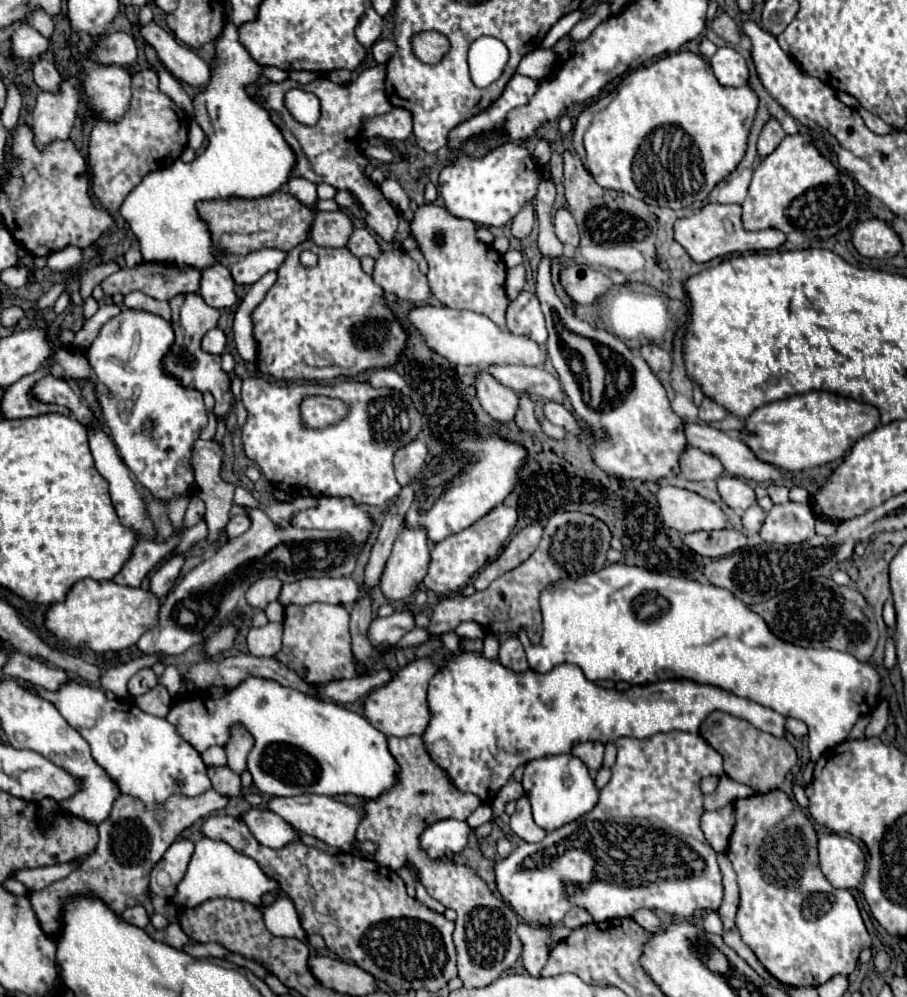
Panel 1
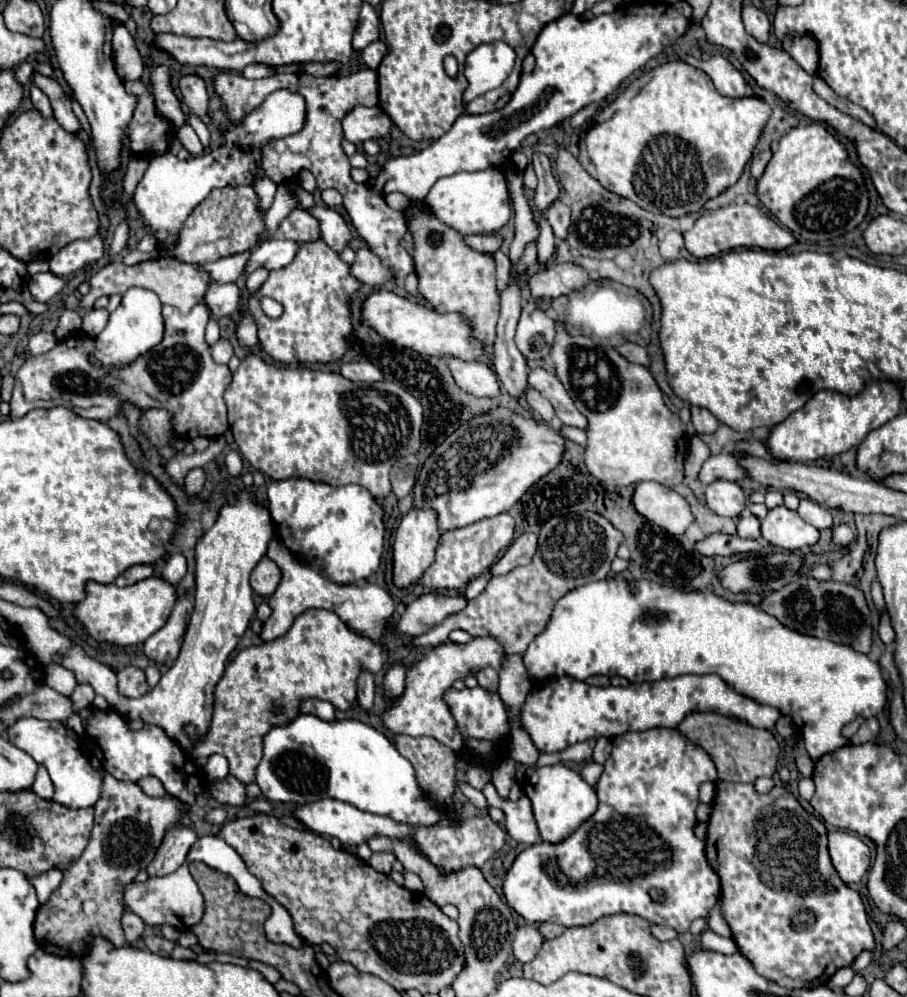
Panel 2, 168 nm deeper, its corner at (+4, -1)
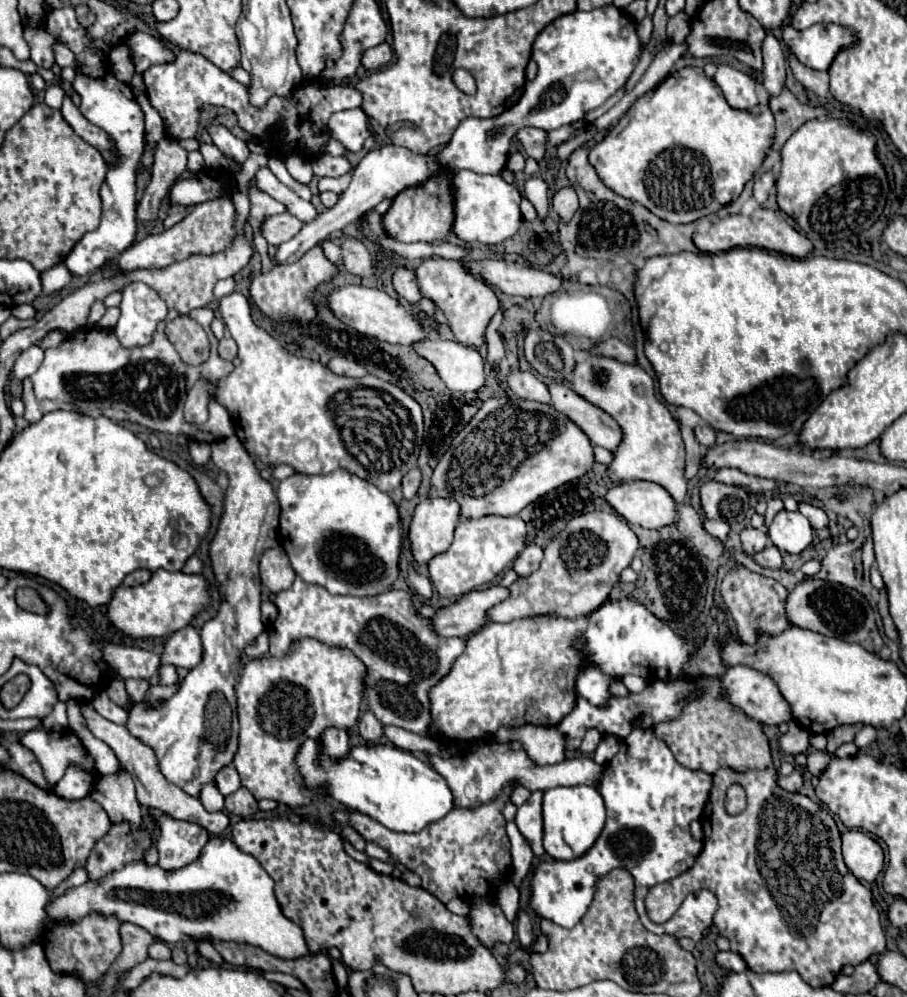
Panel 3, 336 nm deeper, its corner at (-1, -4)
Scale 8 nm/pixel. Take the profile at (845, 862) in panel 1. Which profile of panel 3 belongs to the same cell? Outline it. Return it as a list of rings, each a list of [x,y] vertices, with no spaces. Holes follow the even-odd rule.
[[[860,830],[842,834],[842,856],[850,872],[862,882],[874,882],[884,868],[884,852],[880,844]]]

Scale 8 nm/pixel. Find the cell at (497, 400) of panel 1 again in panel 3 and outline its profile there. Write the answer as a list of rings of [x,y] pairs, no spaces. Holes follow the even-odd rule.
[[[428,338],[422,344],[414,344],[414,350],[434,364],[450,390],[476,392],[486,382],[484,358],[476,348],[468,348],[458,342]]]

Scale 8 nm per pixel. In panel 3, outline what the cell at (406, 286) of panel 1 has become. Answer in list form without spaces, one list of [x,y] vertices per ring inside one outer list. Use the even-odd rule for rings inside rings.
[[[344,240],[342,244],[342,256],[344,256],[344,266],[348,272],[360,278],[368,278],[374,272],[374,256],[366,250],[366,246],[360,240]]]

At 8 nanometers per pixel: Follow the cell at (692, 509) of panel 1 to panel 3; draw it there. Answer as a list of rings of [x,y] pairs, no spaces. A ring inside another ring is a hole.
[[[636,480],[612,486],[606,500],[630,524],[638,524],[642,528],[658,530],[674,526],[680,520],[674,498],[656,482]]]

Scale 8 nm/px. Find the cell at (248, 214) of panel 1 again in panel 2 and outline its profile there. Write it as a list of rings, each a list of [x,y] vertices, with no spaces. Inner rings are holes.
[[[249,185],[213,189],[205,201],[201,201],[179,229],[171,247],[161,249],[161,257],[173,257],[183,263],[211,263],[221,257],[243,253],[255,247],[263,233],[263,215],[257,211],[257,195]]]

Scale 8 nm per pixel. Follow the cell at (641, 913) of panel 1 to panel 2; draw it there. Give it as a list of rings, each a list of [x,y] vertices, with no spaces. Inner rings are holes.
[[[651,925],[651,933],[659,939],[659,941],[671,941],[677,937],[677,931],[671,927],[663,927],[663,925]]]

